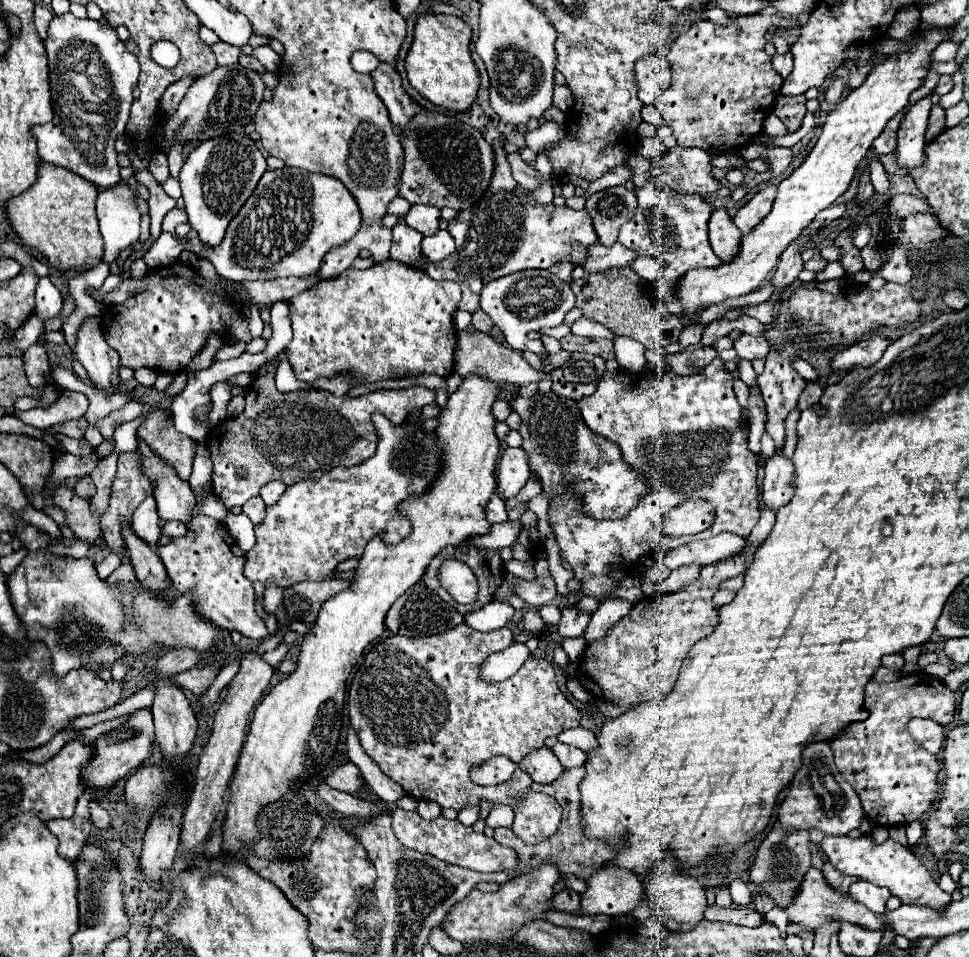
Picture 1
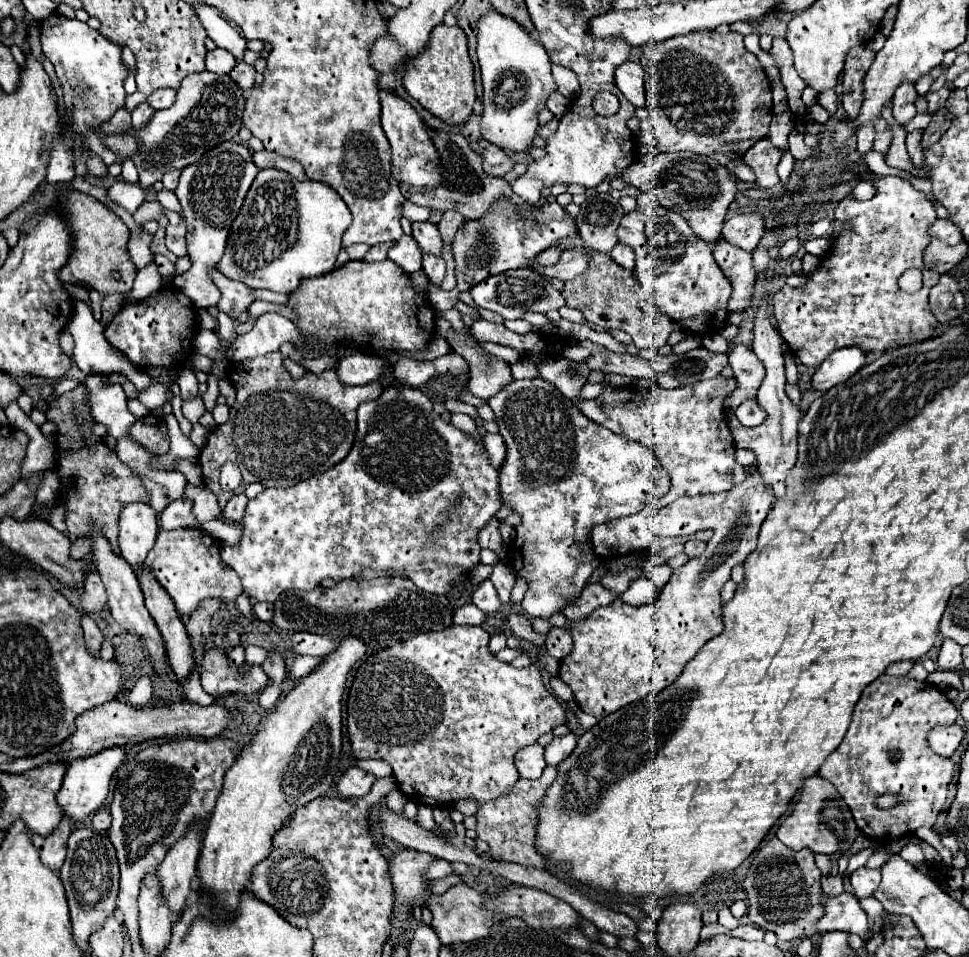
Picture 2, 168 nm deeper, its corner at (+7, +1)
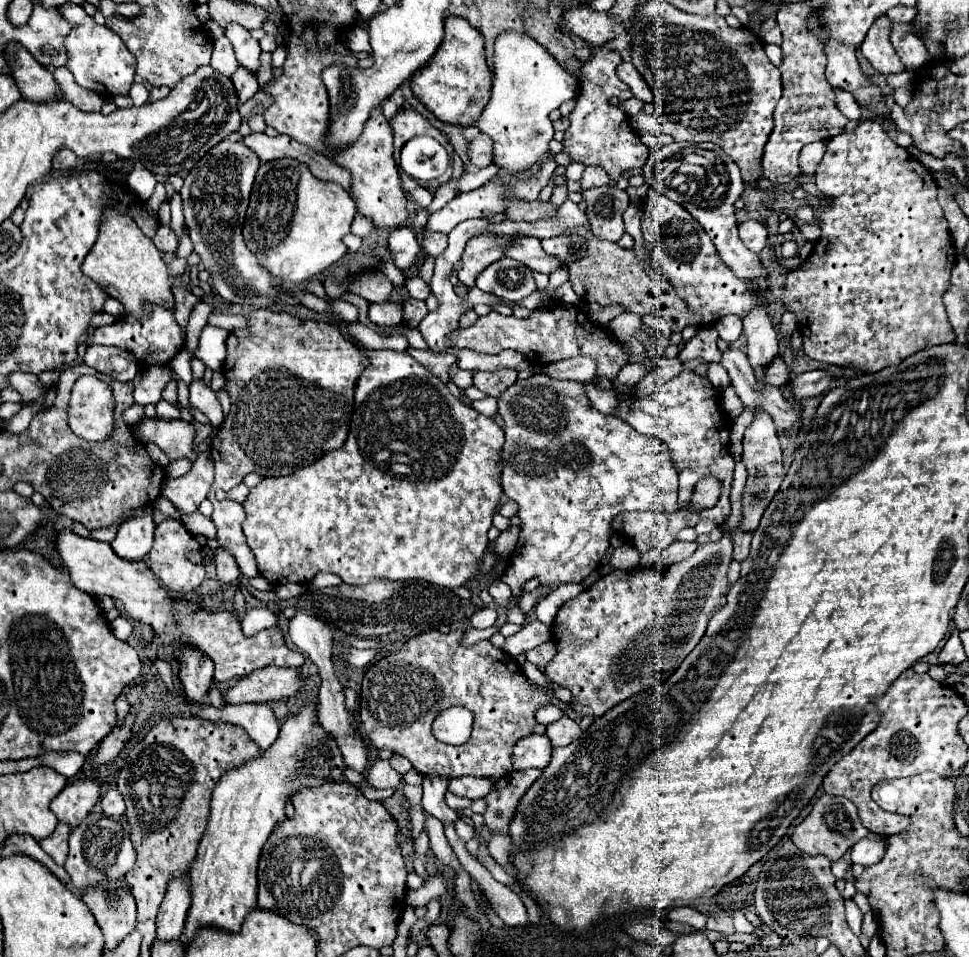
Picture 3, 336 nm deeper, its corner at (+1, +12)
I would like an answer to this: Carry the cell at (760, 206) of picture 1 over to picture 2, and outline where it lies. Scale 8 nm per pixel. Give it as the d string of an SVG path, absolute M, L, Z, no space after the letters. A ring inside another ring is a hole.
M735 214L723 226L723 238L745 252L757 248L763 232L765 228L759 214Z

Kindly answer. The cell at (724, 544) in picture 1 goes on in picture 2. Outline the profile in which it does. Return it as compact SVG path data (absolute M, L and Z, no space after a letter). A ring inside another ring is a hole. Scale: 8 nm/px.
M689 540L689 542L685 544L685 554L687 554L689 558L701 556L701 554L705 552L705 548L707 548L707 542L703 542L703 540Z

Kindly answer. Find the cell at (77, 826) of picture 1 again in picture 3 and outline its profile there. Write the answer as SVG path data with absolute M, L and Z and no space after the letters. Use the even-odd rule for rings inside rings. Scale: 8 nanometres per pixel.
M59 823L55 833L51 837L45 837L43 841L39 841L41 849L53 857L53 861L57 865L63 865L67 859L67 837L69 837L69 825L67 823Z

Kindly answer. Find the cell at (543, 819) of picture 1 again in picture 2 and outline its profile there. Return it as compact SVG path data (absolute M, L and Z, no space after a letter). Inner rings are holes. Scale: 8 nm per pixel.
M451 626L447 630L441 632L427 632L427 634L419 634L415 638L409 638L407 642L399 642L391 648L385 648L373 656L369 656L357 670L353 686L349 690L349 700L347 700L347 732L349 732L349 740L353 746L353 754L357 760L363 758L377 758L377 760L385 760L391 768L393 774L399 782L399 788L403 790L403 794L413 800L415 804L425 804L425 806L451 806L453 802L461 800L461 798L475 798L477 802L485 804L489 800L495 800L499 794L505 794L513 782L519 778L519 772L513 764L513 756L517 754L517 750L535 744L537 738L545 732L551 732L555 726L565 724L565 710L559 704L559 700L545 688L543 678L539 674L539 666L527 666L527 668L513 668L511 664L499 662L487 648L489 644L489 634L479 628L479 626Z

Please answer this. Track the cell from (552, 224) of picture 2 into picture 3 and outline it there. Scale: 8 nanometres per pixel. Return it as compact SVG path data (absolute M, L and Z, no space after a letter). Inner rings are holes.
M481 233L481 235L475 235L473 239L469 239L469 243L463 251L463 257L461 257L463 267L457 273L459 281L467 287L475 287L477 275L491 263L505 257L505 251L507 251L507 247L513 245L513 241L515 241L515 237L497 235L497 233Z

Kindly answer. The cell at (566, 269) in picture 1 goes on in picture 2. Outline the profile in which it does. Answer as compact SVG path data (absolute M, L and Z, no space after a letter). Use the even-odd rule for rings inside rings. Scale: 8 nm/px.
M551 246L551 248L543 250L543 252L539 254L539 258L535 258L535 262L543 264L543 266L551 266L551 264L555 264L555 262L559 260L559 254L561 254L561 250L559 250L557 246Z

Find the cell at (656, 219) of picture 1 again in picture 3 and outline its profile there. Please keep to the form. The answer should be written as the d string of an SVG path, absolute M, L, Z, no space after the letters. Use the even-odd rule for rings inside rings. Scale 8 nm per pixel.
M649 189L643 201L643 239L645 249L651 253L657 269L667 275L675 293L687 301L689 311L697 311L705 323L721 319L729 313L745 317L751 309L749 287L743 279L737 279L733 271L721 261L719 251L715 249L709 235L681 205L669 201L659 191Z

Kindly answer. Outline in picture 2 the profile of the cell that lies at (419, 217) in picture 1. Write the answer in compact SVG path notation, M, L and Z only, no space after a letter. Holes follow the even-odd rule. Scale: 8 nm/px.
M413 222L413 238L419 244L423 254L435 254L441 256L443 240L435 224L431 222Z

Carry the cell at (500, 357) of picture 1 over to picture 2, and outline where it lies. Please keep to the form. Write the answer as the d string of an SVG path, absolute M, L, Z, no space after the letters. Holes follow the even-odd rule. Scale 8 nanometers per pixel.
M449 308L449 310L445 310L445 312L435 312L435 314L437 314L439 318L447 318L455 330L469 332L469 328L467 328L467 326L463 324L463 320L461 320L461 314L459 314L459 310L453 310L453 308Z

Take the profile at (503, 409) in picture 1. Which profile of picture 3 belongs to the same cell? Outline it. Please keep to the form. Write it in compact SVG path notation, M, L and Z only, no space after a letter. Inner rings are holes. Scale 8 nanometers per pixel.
M457 371L455 375L453 375L453 381L455 381L455 385L459 387L459 389L467 389L467 387L471 387L473 385L473 373L469 373L469 371Z

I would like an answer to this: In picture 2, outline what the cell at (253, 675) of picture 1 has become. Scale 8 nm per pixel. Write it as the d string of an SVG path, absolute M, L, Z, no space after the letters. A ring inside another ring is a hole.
M193 824L185 838L175 842L167 852L165 860L157 868L161 894L173 916L181 916L185 910L187 896L191 892L191 880L197 872L197 856L201 850L203 824Z

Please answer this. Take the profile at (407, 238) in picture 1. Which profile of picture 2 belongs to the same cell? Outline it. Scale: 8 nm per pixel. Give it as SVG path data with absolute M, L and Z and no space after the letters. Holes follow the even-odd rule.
M403 236L387 254L387 258L391 262L395 262L405 274L413 274L417 270L421 270L421 250L419 246L415 246L415 240L411 236Z

